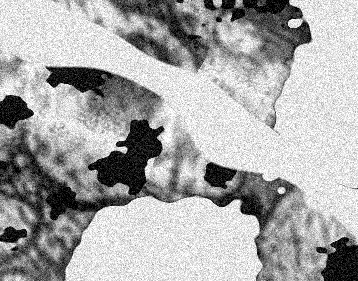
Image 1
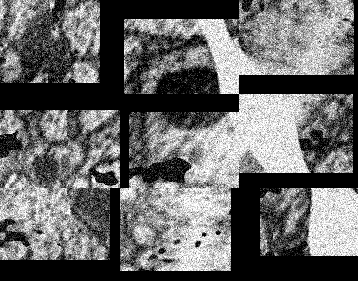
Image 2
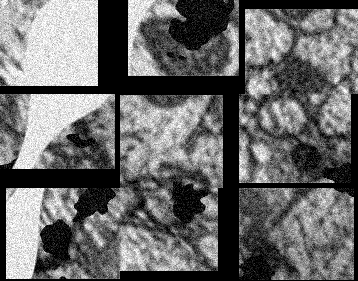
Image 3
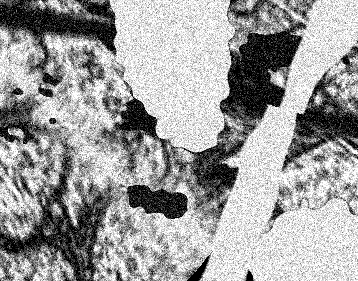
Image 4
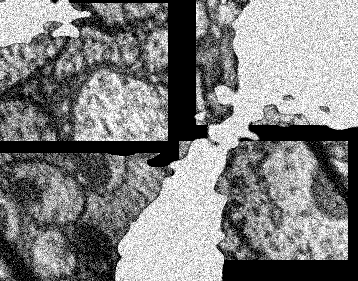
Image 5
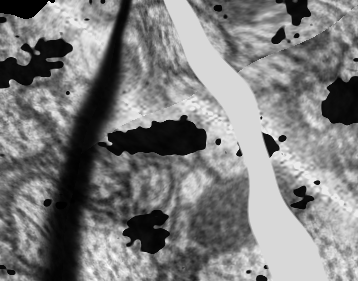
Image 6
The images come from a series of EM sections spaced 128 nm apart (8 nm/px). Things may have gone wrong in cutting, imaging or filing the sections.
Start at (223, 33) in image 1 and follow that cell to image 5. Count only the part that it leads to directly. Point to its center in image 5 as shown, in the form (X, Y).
(51, 256)

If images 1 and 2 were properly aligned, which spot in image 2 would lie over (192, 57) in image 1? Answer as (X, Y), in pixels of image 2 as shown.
(143, 88)

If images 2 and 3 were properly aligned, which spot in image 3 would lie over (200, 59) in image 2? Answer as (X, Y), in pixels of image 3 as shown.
(170, 2)

